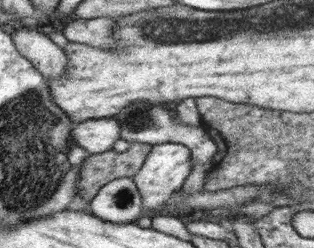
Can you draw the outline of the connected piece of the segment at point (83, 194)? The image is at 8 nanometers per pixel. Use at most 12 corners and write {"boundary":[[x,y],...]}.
{"boundary":[[134,142],[123,153],[87,156],[78,175],[78,200],[103,185],[133,177],[151,148]]}

